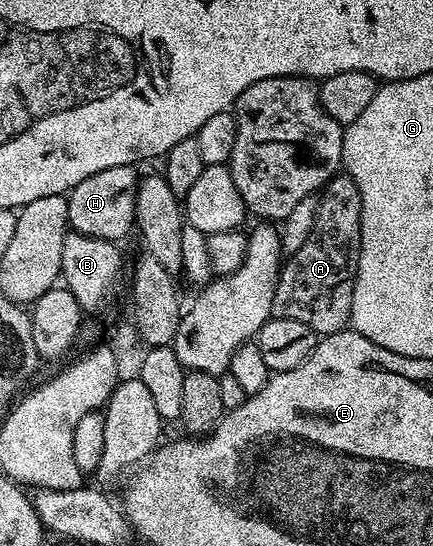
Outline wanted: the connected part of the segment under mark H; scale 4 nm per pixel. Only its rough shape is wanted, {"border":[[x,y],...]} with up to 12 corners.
{"border":[[104,168],[66,195],[69,229],[121,243],[140,174]]}

